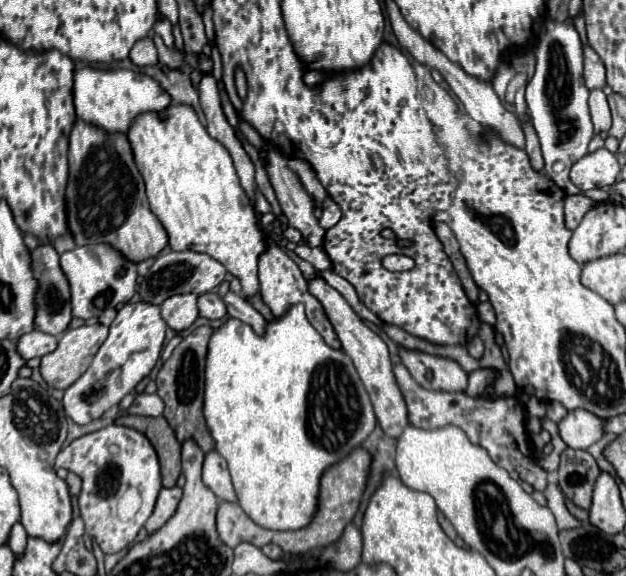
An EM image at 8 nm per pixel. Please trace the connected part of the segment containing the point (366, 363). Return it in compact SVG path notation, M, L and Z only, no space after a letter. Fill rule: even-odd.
M316 276L316 278L308 280L308 292L320 300L328 320L332 322L332 326L338 334L338 340L342 342L342 350L352 358L352 362L354 362L354 366L360 374L360 380L364 382L364 386L368 390L368 396L372 400L378 424L382 426L382 430L388 436L398 438L402 434L402 430L408 426L408 410L406 410L406 402L400 394L400 388L396 384L396 378L392 374L388 346L384 344L384 340L376 332L372 332L364 324L364 320L354 312L354 308L344 300L344 296L338 290L334 290L324 278Z

